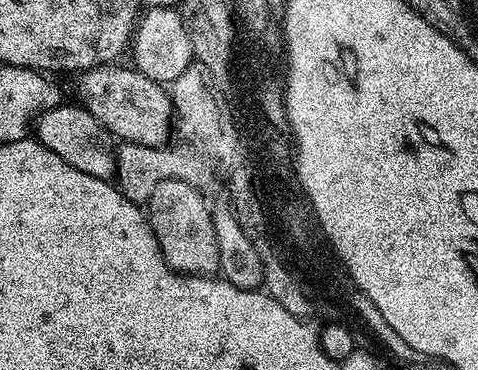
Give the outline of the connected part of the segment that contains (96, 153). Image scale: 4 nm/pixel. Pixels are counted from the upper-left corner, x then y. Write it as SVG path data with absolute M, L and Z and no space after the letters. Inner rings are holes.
M61 104L41 114L34 122L34 137L37 142L50 148L50 152L62 156L66 164L78 168L78 172L86 172L86 176L111 179L115 175L117 147L112 135L79 104Z

